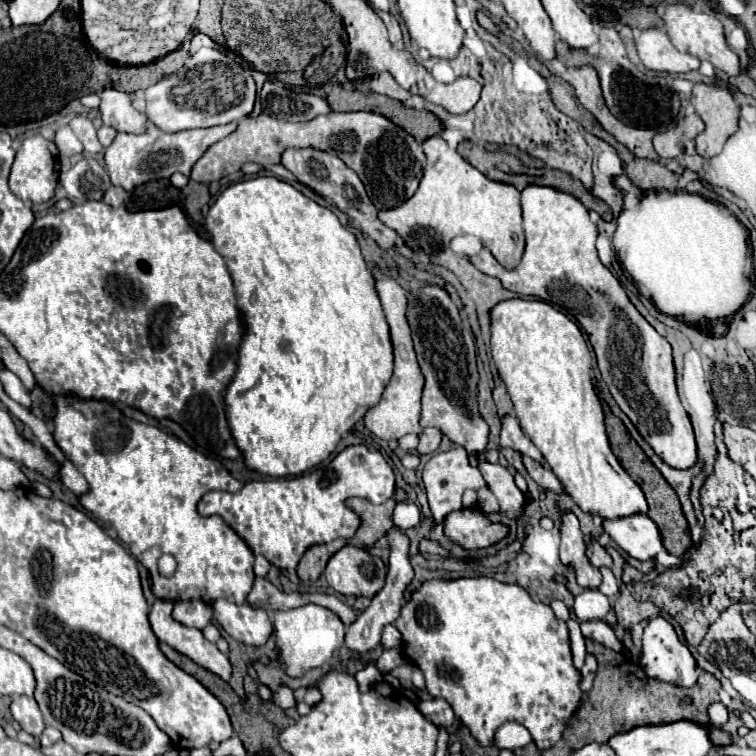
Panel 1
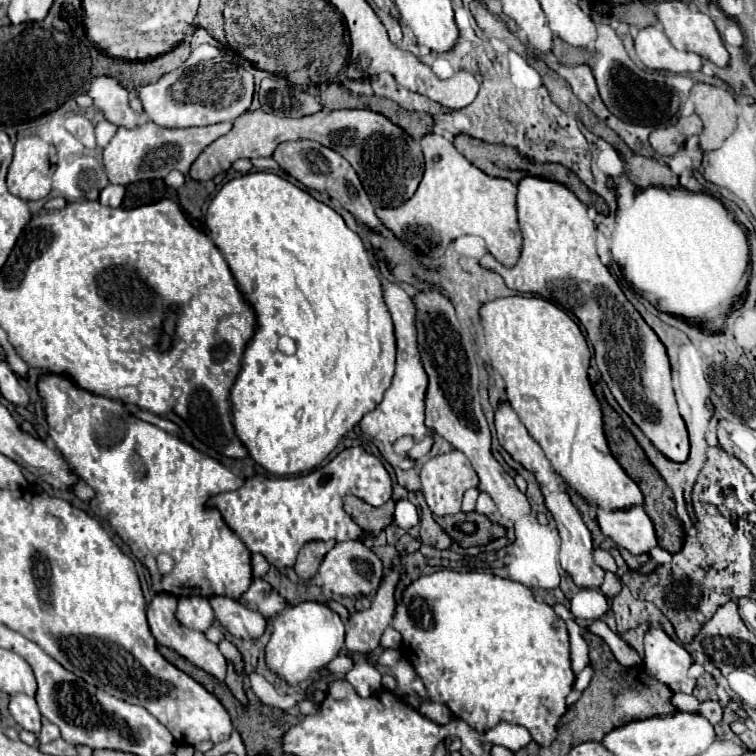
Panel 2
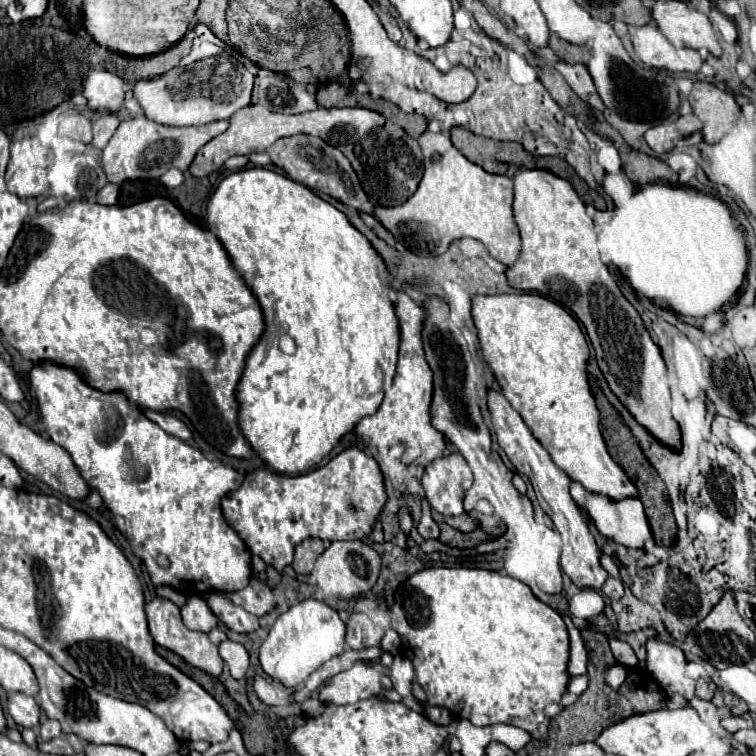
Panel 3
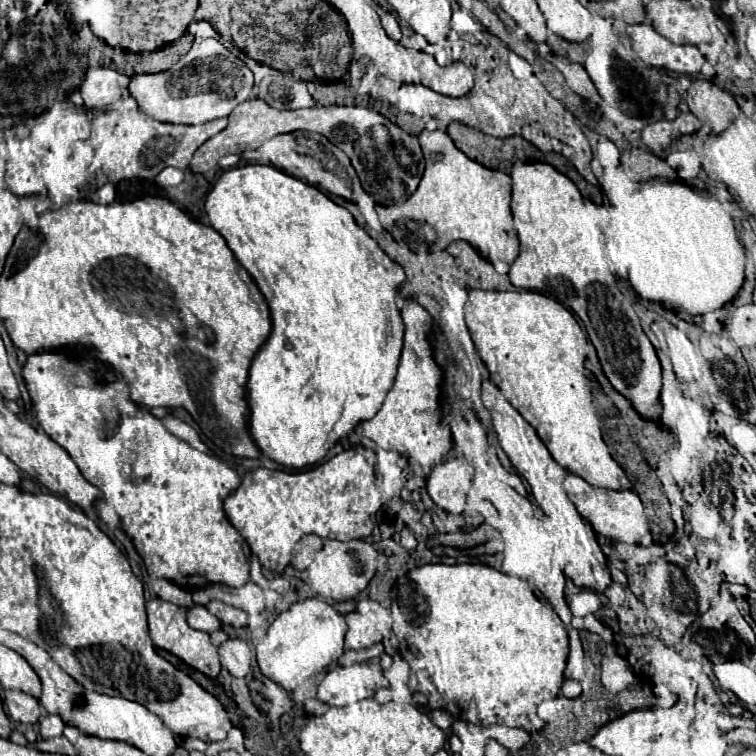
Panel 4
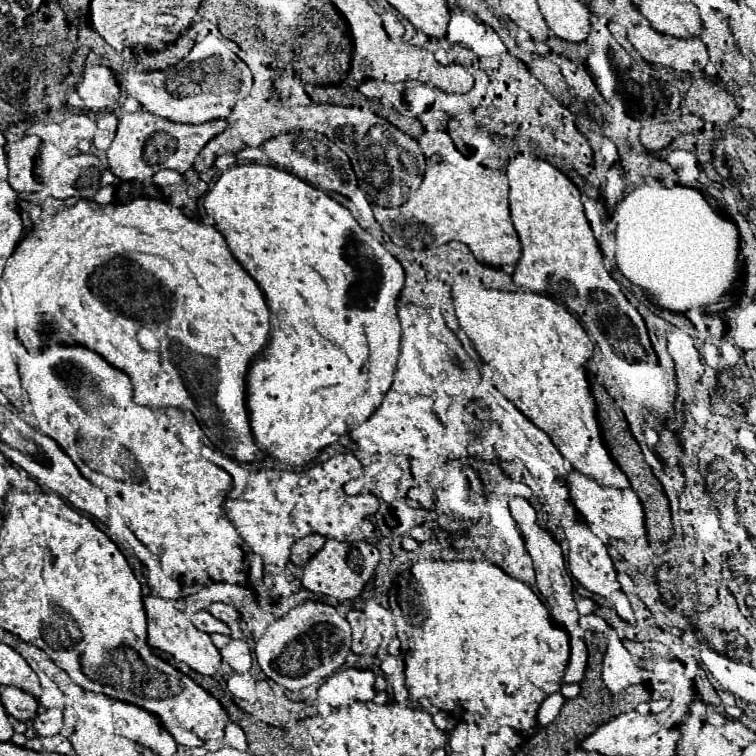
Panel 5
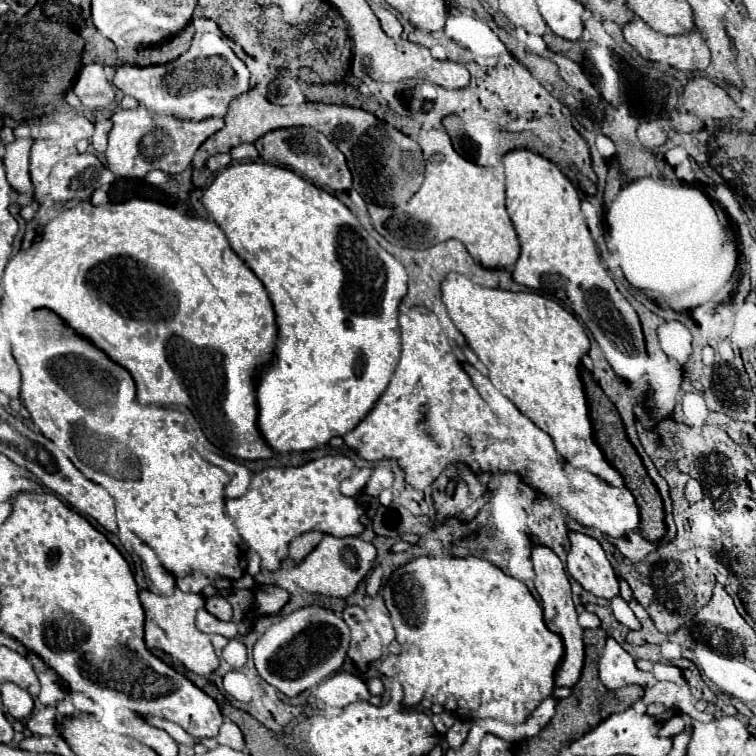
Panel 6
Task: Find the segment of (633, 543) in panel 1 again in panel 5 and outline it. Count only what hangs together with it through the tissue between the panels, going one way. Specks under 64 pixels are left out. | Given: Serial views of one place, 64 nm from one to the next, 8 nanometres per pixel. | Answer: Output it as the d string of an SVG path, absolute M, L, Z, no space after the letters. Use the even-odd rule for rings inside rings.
M574 472L574 482L568 482L568 500L576 508L576 514L586 524L596 524L610 538L618 538L624 542L632 542L634 538L644 538L644 508L632 488L608 488L596 484L592 478Z

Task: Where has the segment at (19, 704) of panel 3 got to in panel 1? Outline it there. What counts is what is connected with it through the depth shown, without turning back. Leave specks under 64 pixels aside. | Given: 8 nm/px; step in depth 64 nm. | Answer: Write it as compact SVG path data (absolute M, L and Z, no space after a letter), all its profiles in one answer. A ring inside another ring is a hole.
M18 696L18 698L14 698L10 710L12 710L12 716L20 722L22 730L26 730L32 736L42 734L44 718L42 718L42 712L40 712L36 700L32 700L28 696Z

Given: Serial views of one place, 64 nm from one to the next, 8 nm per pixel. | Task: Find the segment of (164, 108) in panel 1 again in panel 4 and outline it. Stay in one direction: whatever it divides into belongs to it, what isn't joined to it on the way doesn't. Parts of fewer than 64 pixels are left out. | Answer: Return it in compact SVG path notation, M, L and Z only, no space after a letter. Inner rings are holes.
M208 38L194 44L190 50L190 62L184 68L150 76L132 76L128 90L138 108L152 120L168 124L206 124L230 116L238 104L250 98L252 84L252 72L230 52L228 44Z

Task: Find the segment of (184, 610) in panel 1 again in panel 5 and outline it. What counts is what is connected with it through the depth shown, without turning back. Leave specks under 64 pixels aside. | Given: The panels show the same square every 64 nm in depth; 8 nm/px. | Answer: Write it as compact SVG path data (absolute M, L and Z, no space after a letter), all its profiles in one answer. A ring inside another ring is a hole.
M200 610L200 612L196 612L196 614L192 616L192 624L194 624L198 630L208 632L208 634L214 634L214 632L218 632L218 634L230 634L230 630L228 630L228 626L226 626L224 622L216 620L212 614L208 614L208 612L204 612L204 610Z

